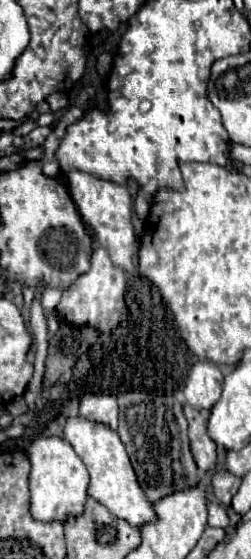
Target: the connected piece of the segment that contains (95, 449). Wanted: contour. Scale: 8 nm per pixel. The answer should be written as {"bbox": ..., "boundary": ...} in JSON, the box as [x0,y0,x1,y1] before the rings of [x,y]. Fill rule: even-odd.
{"bbox":[64,418,158,528],"boundary":[[[70,418],[64,426],[64,438],[72,444],[74,452],[82,458],[90,472],[90,488],[88,494],[98,500],[102,506],[108,508],[108,512],[120,520],[126,520],[134,528],[142,528],[148,522],[156,522],[158,514],[154,512],[154,504],[148,502],[144,490],[138,484],[138,478],[134,474],[134,468],[130,464],[130,458],[124,450],[124,444],[120,442],[118,434],[114,430],[108,430],[108,426],[100,426],[96,422],[88,422],[86,418]]]}

